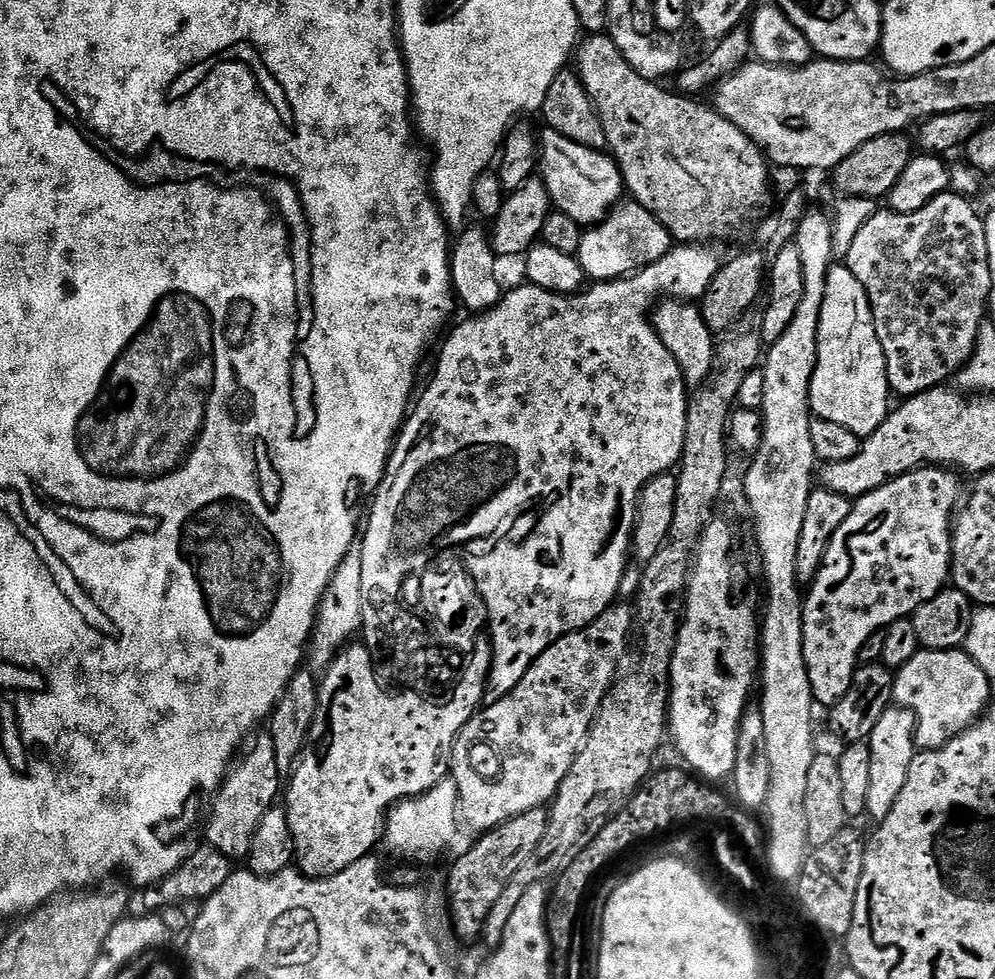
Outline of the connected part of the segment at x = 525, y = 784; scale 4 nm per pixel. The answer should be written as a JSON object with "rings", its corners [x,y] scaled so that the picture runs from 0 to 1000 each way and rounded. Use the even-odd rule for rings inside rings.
{"rings":[[[622,617],[610,621],[589,640],[569,648],[564,654],[551,659],[551,663],[535,677],[533,684],[529,684],[525,697],[521,697],[521,701],[517,701],[513,709],[483,722],[458,751],[452,793],[460,803],[462,828],[469,845],[471,842],[472,845],[479,846],[479,851],[482,852],[493,850],[513,836],[529,831],[529,827],[548,824],[558,814],[577,774],[589,758],[603,718],[619,698],[624,685],[623,673],[631,662],[637,625],[632,618],[630,621],[629,618]]]}

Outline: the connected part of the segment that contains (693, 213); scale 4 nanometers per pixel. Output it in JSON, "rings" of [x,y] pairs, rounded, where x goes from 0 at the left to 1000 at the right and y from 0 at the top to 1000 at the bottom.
{"rings":[[[595,35],[590,40],[591,42],[588,45],[586,42],[582,46],[581,52],[578,54],[577,69],[578,73],[583,75],[583,82],[589,88],[589,96],[593,96],[593,100],[605,121],[605,129],[609,133],[609,145],[611,146],[610,154],[623,172],[630,199],[638,207],[643,208],[649,215],[653,215],[653,219],[657,219],[657,223],[661,223],[661,227],[665,227],[665,231],[674,239],[676,246],[685,249],[707,249],[709,247],[720,247],[716,245],[728,245],[739,233],[747,231],[748,221],[756,221],[759,217],[764,217],[771,210],[773,169],[770,166],[770,160],[753,139],[748,137],[742,129],[738,129],[738,125],[726,121],[726,116],[722,116],[719,110],[711,105],[708,105],[709,107],[703,106],[699,103],[703,101],[680,96],[678,93],[675,93],[676,95],[670,94],[669,91],[663,90],[667,88],[664,88],[660,83],[645,80],[645,76],[637,73],[629,63],[629,59],[625,59],[625,55],[621,51],[621,47],[617,47],[614,37]]]}

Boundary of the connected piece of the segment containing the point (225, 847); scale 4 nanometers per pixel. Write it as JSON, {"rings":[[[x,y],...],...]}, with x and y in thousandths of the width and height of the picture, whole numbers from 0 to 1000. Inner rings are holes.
{"rings":[[[265,750],[253,760],[253,765],[240,773],[239,779],[226,793],[223,804],[212,814],[213,830],[209,834],[208,865],[219,868],[230,879],[244,879],[255,860],[259,840],[278,820],[277,812],[282,812],[283,790],[279,787],[279,774],[275,774],[275,758],[272,751]],[[214,816],[214,817],[213,817]]]}

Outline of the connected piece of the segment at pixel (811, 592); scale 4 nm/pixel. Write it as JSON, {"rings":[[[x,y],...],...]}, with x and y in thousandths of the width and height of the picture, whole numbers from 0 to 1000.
{"rings":[[[930,476],[920,478],[918,482],[912,482],[878,501],[874,505],[863,508],[857,514],[854,529],[842,537],[842,545],[834,554],[830,562],[830,570],[826,570],[826,578],[822,582],[820,591],[816,593],[808,610],[808,638],[806,639],[806,656],[808,657],[808,671],[810,672],[810,684],[814,688],[814,701],[816,702],[816,713],[821,720],[829,719],[829,724],[834,725],[846,713],[850,713],[850,705],[854,705],[854,697],[858,693],[860,683],[864,678],[864,665],[866,660],[870,660],[870,652],[892,641],[901,633],[916,630],[918,625],[923,623],[939,607],[943,607],[954,596],[957,582],[957,536],[959,534],[959,524],[962,522],[963,514],[961,510],[965,507],[966,487],[960,481],[950,480],[944,476]]]}

